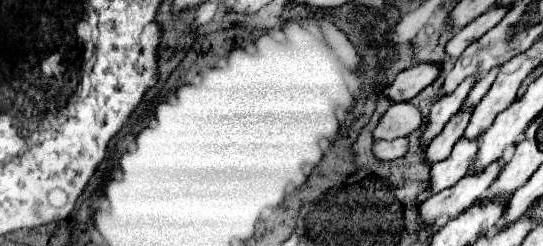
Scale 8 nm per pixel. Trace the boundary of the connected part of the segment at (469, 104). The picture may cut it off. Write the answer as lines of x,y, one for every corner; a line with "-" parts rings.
494,68
494,72
488,72
486,76
482,76
482,78
474,84
474,88
470,90
470,94
468,94
468,98
466,98
466,102
462,104
462,108
460,108
460,110
474,108
474,106
476,106
476,104
486,96
486,92
488,92
488,90
490,90
490,86
494,84
496,76
498,76
498,68

